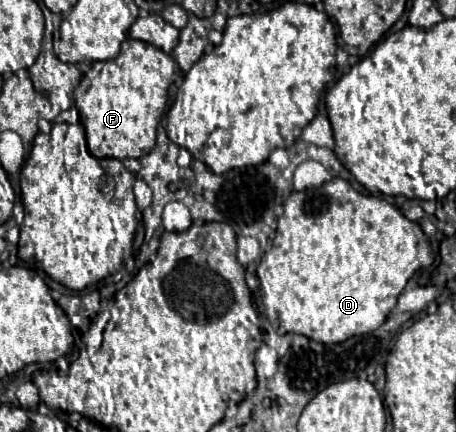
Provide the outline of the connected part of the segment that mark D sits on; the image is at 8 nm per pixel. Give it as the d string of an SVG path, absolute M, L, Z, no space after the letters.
M333 177L317 189L293 191L283 207L285 213L279 217L279 233L275 231L273 247L263 255L257 267L263 305L277 313L279 333L299 333L323 345L371 333L381 327L393 311L411 275L434 261L431 245L419 223L409 221L383 197L355 191L341 177Z

